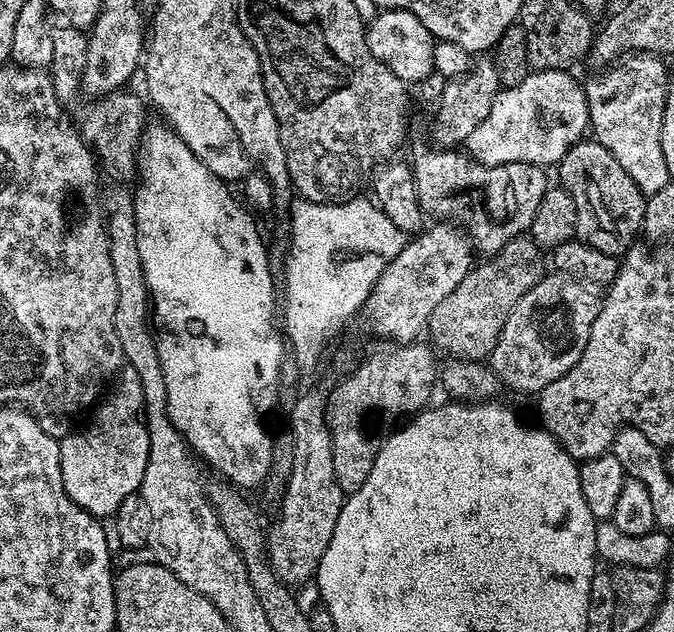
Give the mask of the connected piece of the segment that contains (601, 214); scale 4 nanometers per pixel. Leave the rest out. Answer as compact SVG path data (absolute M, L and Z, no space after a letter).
M570 188L576 206L575 237L586 245L611 256L626 252L645 225L645 193L638 188Z

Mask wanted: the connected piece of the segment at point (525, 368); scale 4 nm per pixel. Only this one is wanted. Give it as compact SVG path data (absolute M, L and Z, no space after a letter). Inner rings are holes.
M545 274L521 298L518 306L514 306L514 310L510 312L510 318L506 318L506 326L502 327L502 334L492 352L496 355L496 360L490 367L505 389L513 388L516 392L539 394L550 386L550 382L566 374L566 370L570 370L574 362L578 362L578 358L582 358L582 350L586 350L594 318L598 318L602 303L601 297L596 297L592 292L595 291L582 280L573 280L570 276L559 274ZM500 356L508 356L508 364L502 364Z

